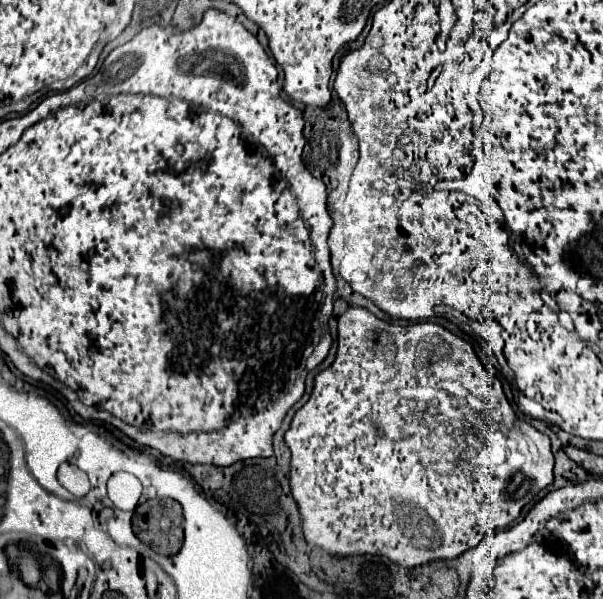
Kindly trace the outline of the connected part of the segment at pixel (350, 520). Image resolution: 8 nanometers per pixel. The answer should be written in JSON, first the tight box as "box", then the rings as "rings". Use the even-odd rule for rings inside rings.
{"box":[285,305,555,569],"rings":[[[351,305],[351,307],[339,317],[339,321],[337,321],[337,355],[335,355],[335,361],[331,363],[329,369],[325,369],[325,371],[321,371],[321,373],[315,375],[315,383],[313,383],[313,391],[311,391],[309,401],[293,415],[291,427],[285,431],[285,445],[287,445],[289,451],[291,451],[291,473],[289,473],[291,495],[293,495],[295,503],[297,503],[297,507],[299,507],[299,527],[301,527],[303,537],[307,539],[307,543],[309,543],[309,545],[315,545],[315,547],[321,547],[321,549],[325,549],[325,551],[329,551],[329,555],[343,555],[343,557],[347,557],[347,555],[379,555],[379,557],[387,557],[389,561],[395,561],[399,567],[405,567],[405,569],[415,569],[415,567],[421,567],[421,565],[431,563],[431,561],[435,561],[435,559],[455,559],[455,557],[459,557],[459,555],[465,553],[467,549],[475,547],[475,545],[481,541],[481,537],[483,537],[483,533],[485,533],[487,529],[505,529],[509,523],[513,523],[513,521],[519,517],[523,505],[527,505],[539,491],[543,491],[547,485],[553,483],[553,463],[555,463],[555,457],[553,457],[553,451],[551,451],[551,441],[549,441],[549,437],[547,437],[547,435],[539,435],[531,423],[517,419],[517,415],[513,413],[513,409],[511,409],[507,397],[503,395],[501,381],[499,381],[497,377],[493,377],[493,375],[481,365],[481,361],[477,359],[477,355],[475,355],[471,343],[467,343],[465,339],[457,337],[455,333],[451,333],[451,331],[445,329],[445,327],[441,327],[439,323],[425,321],[425,323],[413,323],[413,325],[393,325],[393,323],[389,323],[389,321],[379,319],[379,317],[373,315],[369,309],[365,309],[365,307],[353,307],[353,305]],[[421,389],[425,389],[425,391],[445,391],[445,393],[449,393],[451,397],[455,397],[455,403],[453,403],[453,405],[441,405],[441,407],[439,407],[437,395],[435,395],[435,399],[427,401],[425,395],[421,395]]]}

